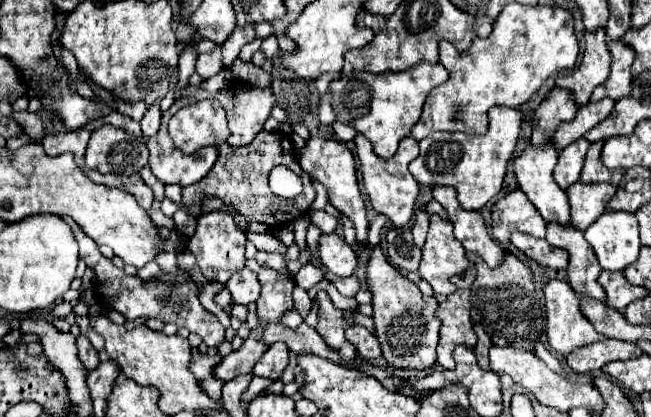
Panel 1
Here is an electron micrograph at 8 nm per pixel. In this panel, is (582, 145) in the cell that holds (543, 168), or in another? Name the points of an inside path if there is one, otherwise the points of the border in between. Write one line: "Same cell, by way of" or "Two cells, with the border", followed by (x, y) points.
Two cells, with the border (558, 152), (558, 161), (555, 165), (554, 178), (557, 182), (557, 185), (559, 185), (561, 189), (565, 190)

